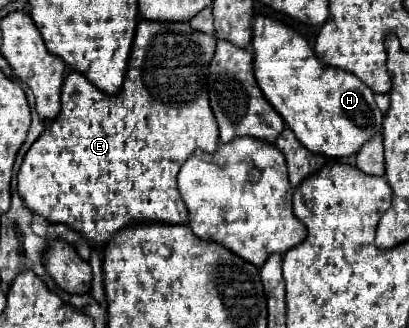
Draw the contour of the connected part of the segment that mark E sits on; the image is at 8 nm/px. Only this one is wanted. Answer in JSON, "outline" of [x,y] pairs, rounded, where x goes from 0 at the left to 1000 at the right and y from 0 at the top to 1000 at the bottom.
{"outline":[[[340,64],[335,76],[335,101],[330,101],[330,125],[325,125],[325,155],[320,155],[320,186],[315,186],[315,210],[306,229],[306,253],[296,265],[296,277],[286,290],[257,290],[252,277],[242,277],[237,265],[227,265],[198,223],[169,223],[159,253],[154,253],[154,290],[149,290],[149,345],[139,351],[139,363],[130,369],[125,393],[115,393],[66,460],[56,503],[46,515],[46,595],[56,601],[56,619],[71,643],[95,649],[105,668],[115,668],[120,680],[154,680],[164,692],[174,692],[183,710],[193,710],[203,729],[213,729],[218,741],[227,741],[227,753],[257,753],[271,723],[306,698],[306,692],[325,692],[330,680],[408,680],[408,686],[447,686],[457,680],[457,631],[433,582],[433,527],[443,515],[443,503],[452,497],[452,485],[462,473],[472,473],[477,454],[506,460],[506,466],[526,466],[531,460],[531,436],[535,436],[535,412],[531,412],[531,375],[521,363],[521,338],[511,326],[511,290],[506,290],[506,253],[501,253],[501,229],[506,229],[506,204],[521,180],[521,155],[526,155],[526,131],[531,119],[521,107],[501,107],[501,101],[482,101],[462,82],[462,70],[364,70],[364,64]]]}

